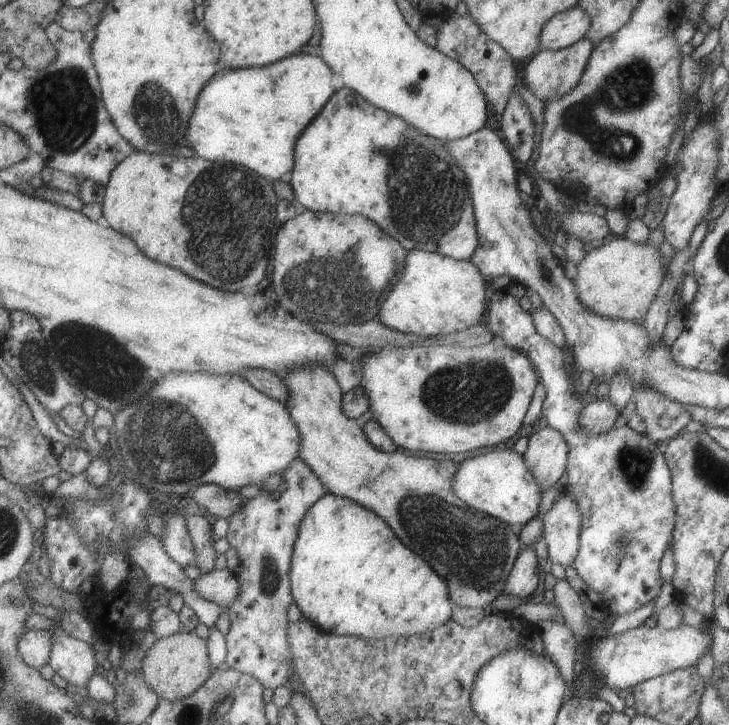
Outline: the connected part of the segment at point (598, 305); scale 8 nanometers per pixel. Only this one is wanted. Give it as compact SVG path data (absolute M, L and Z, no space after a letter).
M624 236L585 253L584 260L578 262L574 279L580 302L604 318L624 322L644 319L665 278L663 254L658 248L652 244L636 244Z

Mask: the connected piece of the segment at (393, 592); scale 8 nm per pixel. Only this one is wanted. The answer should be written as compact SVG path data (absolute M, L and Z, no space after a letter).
M332 493L312 504L300 522L290 580L294 610L331 634L413 636L451 620L453 603L446 580L406 548L380 516Z

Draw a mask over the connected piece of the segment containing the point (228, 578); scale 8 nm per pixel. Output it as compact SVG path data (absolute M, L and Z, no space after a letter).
M215 569L211 572L204 572L200 578L193 580L196 592L208 600L222 607L228 607L236 596L240 594L240 580L235 573L227 569Z

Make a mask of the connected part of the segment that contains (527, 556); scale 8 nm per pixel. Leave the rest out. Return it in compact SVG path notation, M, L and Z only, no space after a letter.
M524 546L504 586L503 593L514 598L528 598L539 588L540 568L534 546Z

